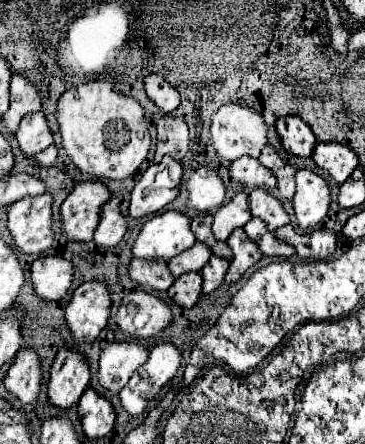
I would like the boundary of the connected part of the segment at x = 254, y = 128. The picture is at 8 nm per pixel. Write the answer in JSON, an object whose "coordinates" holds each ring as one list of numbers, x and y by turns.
{"coordinates":[[226,104,212,116,210,140,216,154,224,160,236,160,244,154,258,158,266,146,266,128,260,112,238,104]]}

